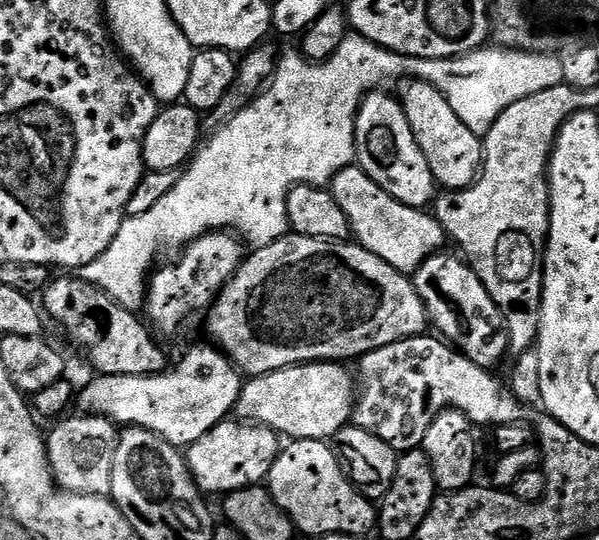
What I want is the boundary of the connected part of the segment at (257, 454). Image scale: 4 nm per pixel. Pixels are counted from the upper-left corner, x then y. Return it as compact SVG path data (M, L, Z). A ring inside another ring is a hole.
M249 421L230 422L217 423L208 433L204 433L204 437L200 437L200 441L193 443L184 455L195 485L207 496L225 497L231 491L265 484L269 480L272 465L278 459L278 432Z

